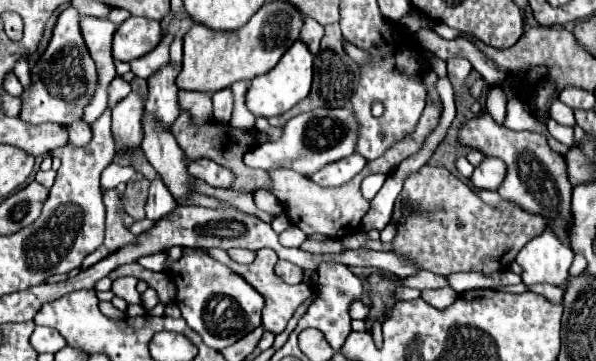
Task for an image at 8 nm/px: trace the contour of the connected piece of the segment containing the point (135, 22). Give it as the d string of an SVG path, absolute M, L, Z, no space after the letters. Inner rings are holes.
M129 17L113 35L113 59L133 61L153 51L161 41L159 21L147 17Z

